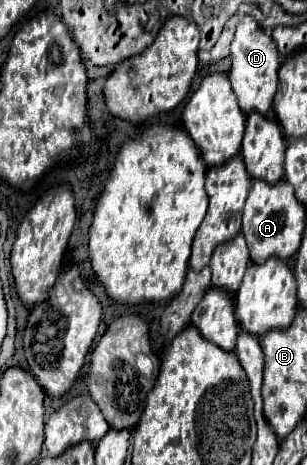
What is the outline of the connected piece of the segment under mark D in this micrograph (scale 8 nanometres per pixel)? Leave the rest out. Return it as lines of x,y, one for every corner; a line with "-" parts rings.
244,16
244,20
236,28
236,36
232,42
232,68
228,72
242,112
258,112
266,116
272,110
272,100
278,90
278,70
280,52
274,46
272,36
252,16

